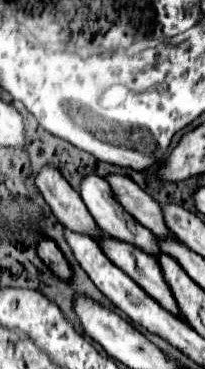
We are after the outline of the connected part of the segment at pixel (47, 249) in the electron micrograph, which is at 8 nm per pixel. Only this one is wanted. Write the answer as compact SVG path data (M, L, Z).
M41 236L41 240L37 242L37 256L61 278L61 280L69 280L71 278L71 268L67 264L67 260L63 258L61 250L55 246L55 242L47 236Z

